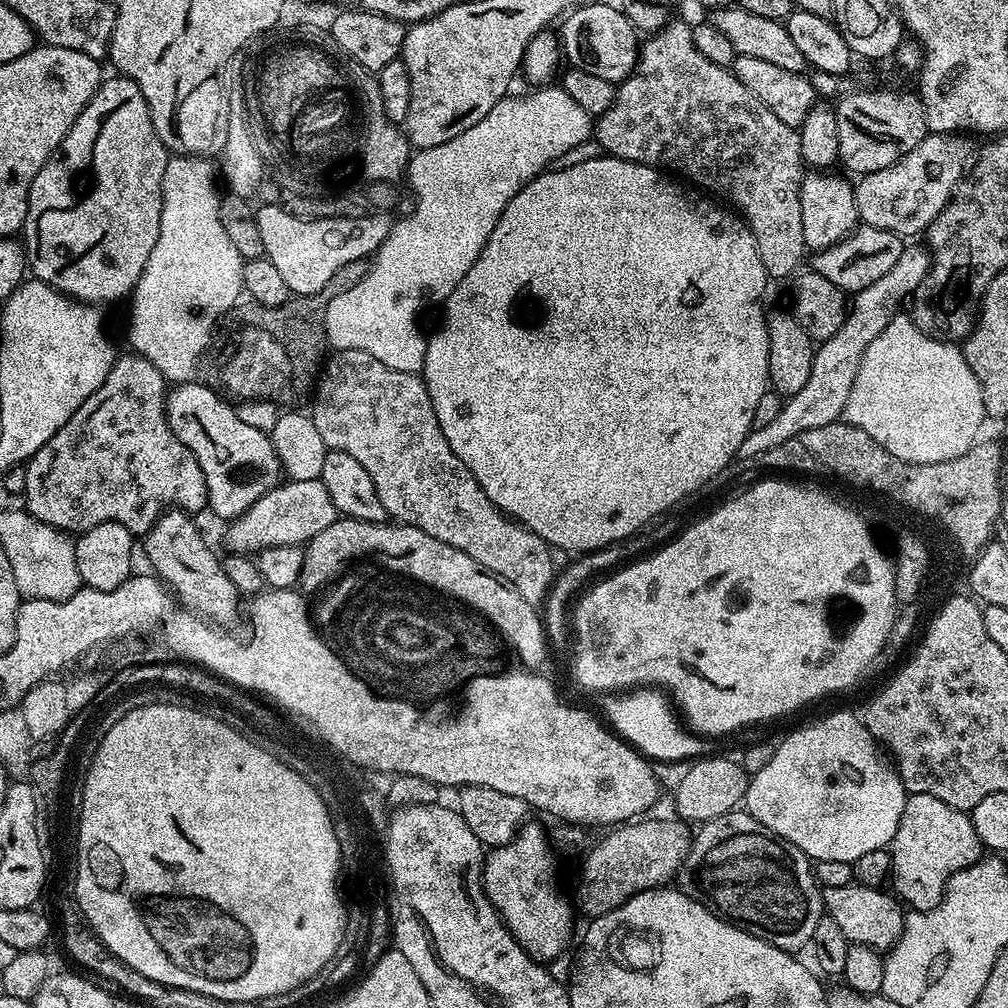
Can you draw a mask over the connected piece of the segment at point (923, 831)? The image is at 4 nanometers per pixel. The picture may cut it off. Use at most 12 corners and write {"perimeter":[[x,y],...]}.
{"perimeter":[[911,794],[890,845],[891,887],[934,910],[982,845],[971,815]]}

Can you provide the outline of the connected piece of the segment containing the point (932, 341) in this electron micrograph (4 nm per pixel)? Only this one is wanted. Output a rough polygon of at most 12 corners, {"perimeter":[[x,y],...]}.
{"perimeter":[[893,318],[843,423],[902,462],[950,462],[986,413],[963,351]]}

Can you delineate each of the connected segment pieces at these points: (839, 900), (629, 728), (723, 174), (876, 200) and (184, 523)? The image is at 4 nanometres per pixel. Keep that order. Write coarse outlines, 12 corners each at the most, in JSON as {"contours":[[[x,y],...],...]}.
{"contours":[[[864,884],[823,889],[849,944],[893,948],[905,909]],[[607,693],[609,727],[651,761],[688,762],[715,741],[686,729],[667,695]],[[675,20],[643,41],[607,155],[709,188],[768,277],[806,255],[800,133]],[[933,132],[855,181],[869,228],[916,238],[942,214],[978,155]],[[169,509],[144,538],[191,611],[228,626],[240,595],[195,520]]]}

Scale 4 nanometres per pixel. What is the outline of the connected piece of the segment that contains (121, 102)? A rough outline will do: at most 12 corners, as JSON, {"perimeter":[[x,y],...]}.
{"perimeter":[[105,79],[38,170],[31,275],[83,305],[136,287],[170,153]]}

